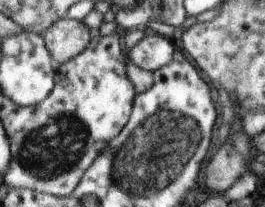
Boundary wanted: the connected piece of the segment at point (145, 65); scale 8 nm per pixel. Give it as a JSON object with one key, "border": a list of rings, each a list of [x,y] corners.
{"border":[[[148,31],[131,50],[127,50],[127,56],[139,68],[154,72],[174,60],[178,49],[173,43],[171,38]]]}

